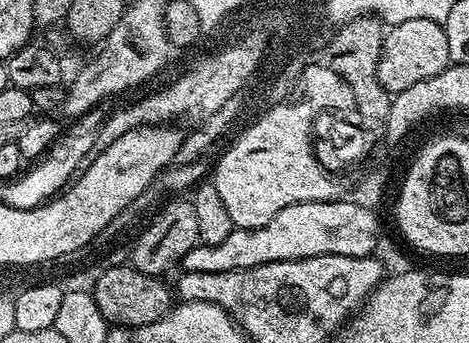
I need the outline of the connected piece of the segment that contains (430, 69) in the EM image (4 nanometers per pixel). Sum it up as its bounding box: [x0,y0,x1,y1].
[376,20,451,95]

